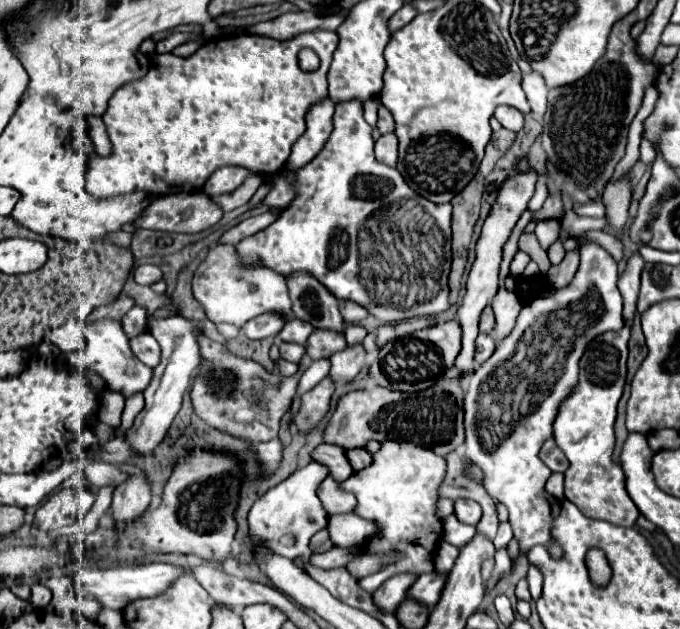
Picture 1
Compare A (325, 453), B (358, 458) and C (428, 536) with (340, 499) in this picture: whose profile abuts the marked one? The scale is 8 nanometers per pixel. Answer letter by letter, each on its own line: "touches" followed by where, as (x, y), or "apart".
A: touches (334, 478)
B: apart
C: touches (351, 492)

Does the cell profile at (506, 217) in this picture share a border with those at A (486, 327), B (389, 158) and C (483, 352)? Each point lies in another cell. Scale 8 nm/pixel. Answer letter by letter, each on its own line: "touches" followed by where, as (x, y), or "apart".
A: touches (479, 318)
B: apart
C: touches (475, 349)

